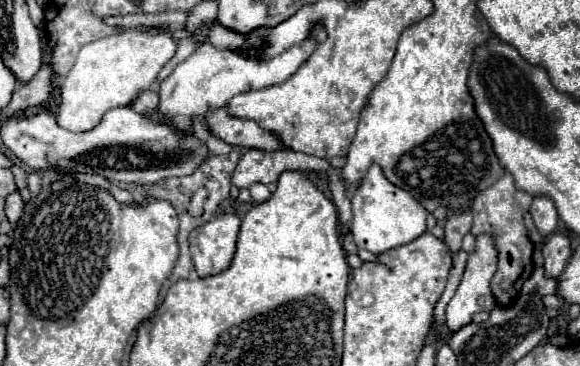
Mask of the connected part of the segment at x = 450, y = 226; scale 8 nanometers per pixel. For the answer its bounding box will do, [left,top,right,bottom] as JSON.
[444,212,472,254]

